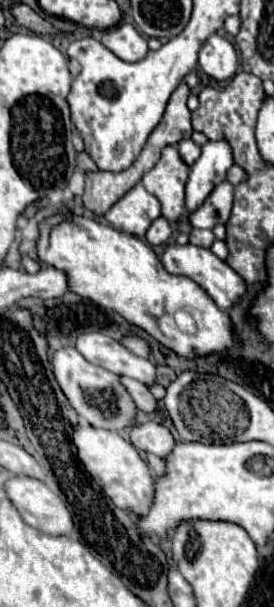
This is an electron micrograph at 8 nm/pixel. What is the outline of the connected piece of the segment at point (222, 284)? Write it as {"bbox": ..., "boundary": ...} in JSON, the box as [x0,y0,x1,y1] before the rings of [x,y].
{"bbox":[161,244,247,310],"boundary":[[[173,244],[173,246],[165,248],[161,262],[163,262],[167,272],[187,276],[187,278],[195,280],[199,286],[203,286],[221,310],[231,310],[239,302],[239,298],[243,298],[247,294],[245,280],[207,248],[199,248],[199,246],[193,246],[193,244],[185,244],[185,246]]]}

